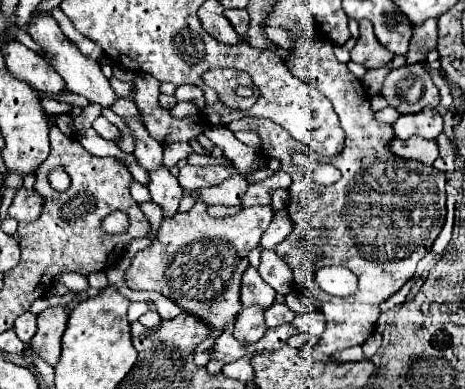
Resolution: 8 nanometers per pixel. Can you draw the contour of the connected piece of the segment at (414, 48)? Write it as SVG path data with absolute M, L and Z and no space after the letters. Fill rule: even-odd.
M426 20L420 28L414 28L414 38L410 40L410 48L406 52L406 64L418 64L426 60L426 54L436 48L436 20Z

